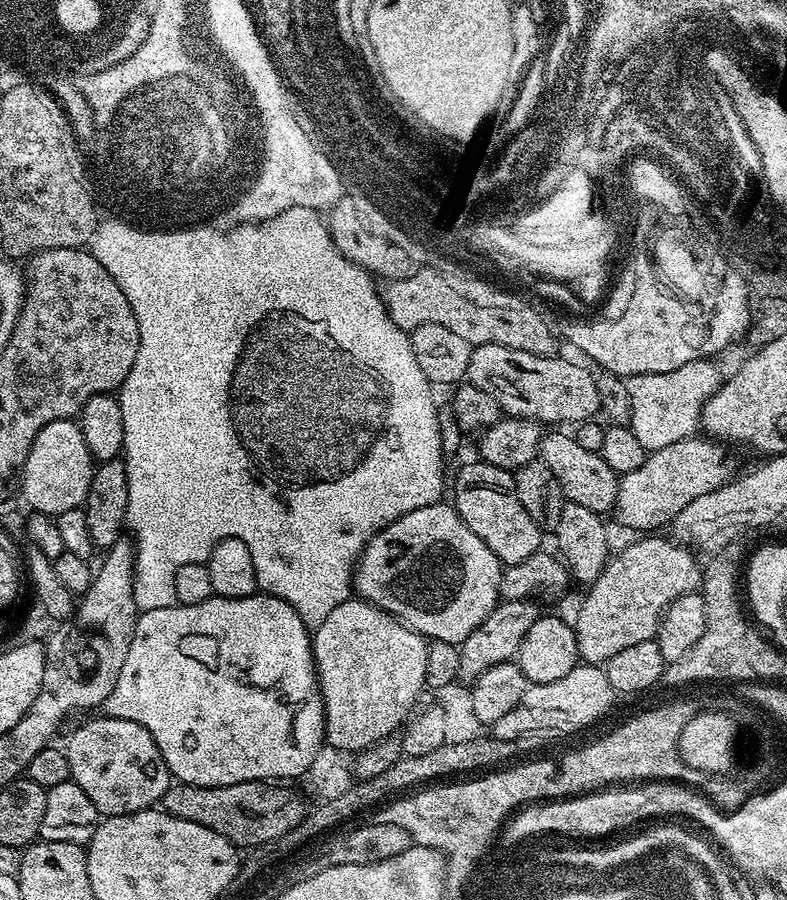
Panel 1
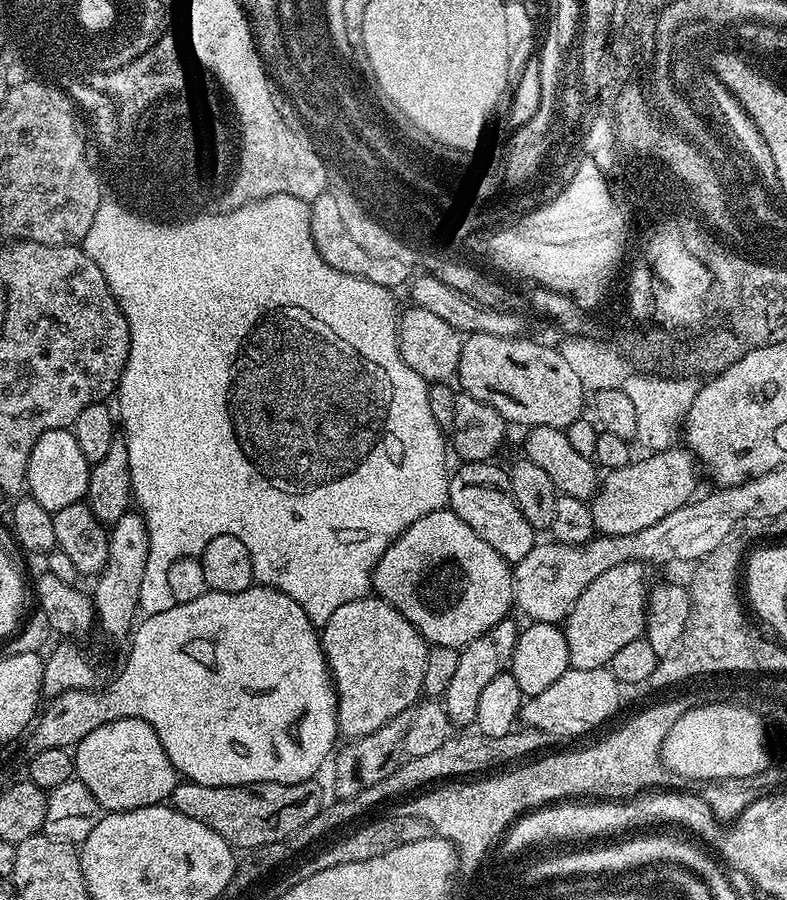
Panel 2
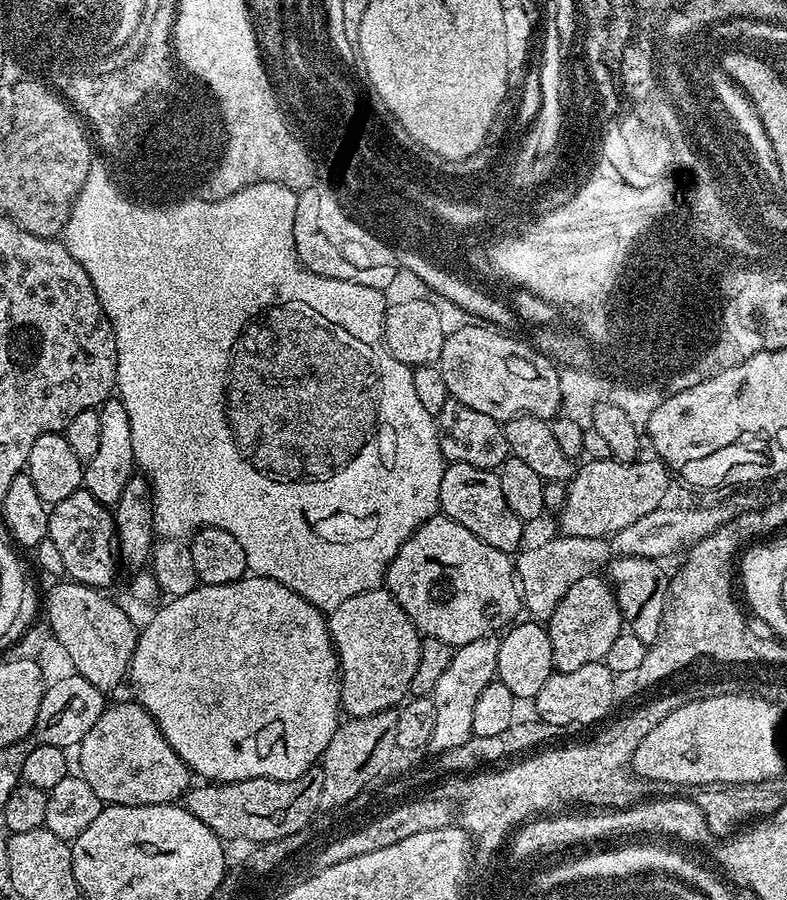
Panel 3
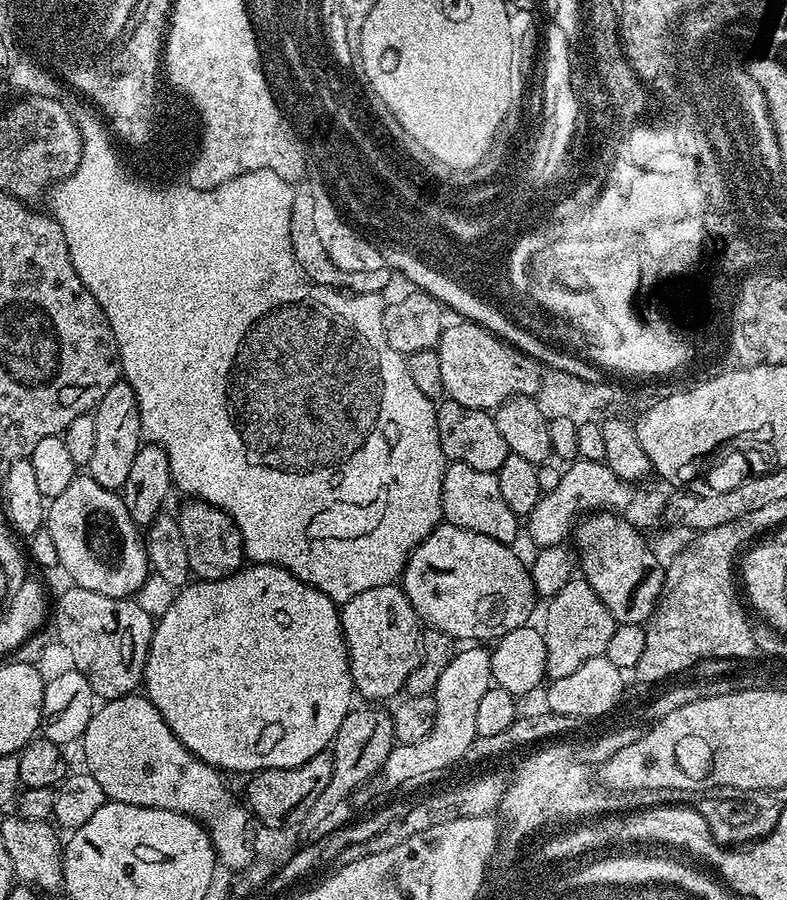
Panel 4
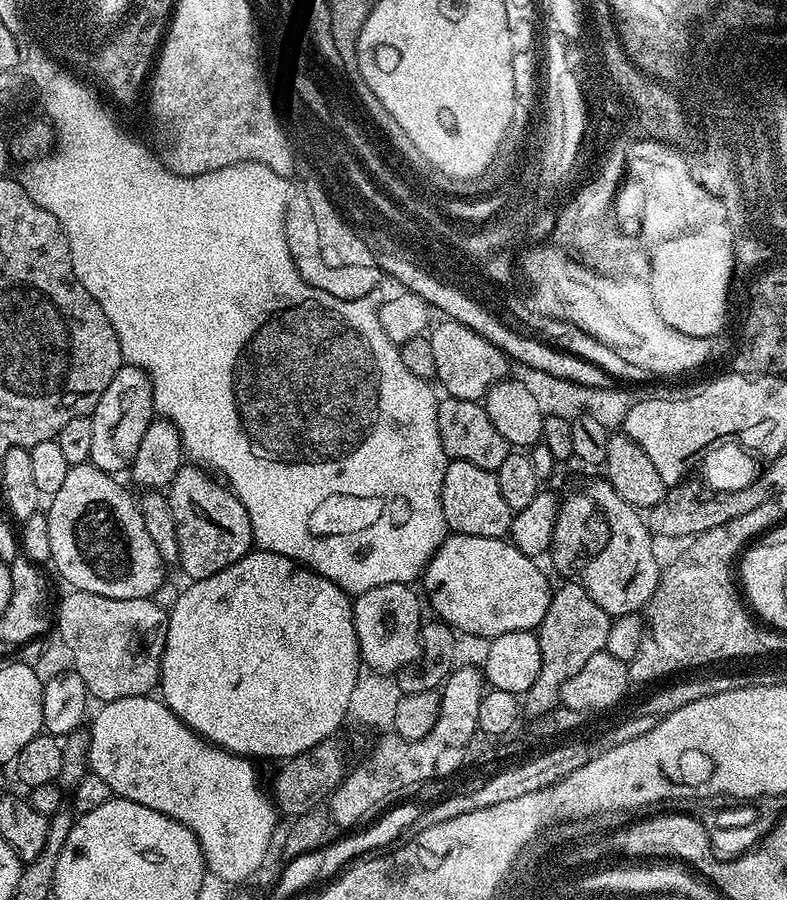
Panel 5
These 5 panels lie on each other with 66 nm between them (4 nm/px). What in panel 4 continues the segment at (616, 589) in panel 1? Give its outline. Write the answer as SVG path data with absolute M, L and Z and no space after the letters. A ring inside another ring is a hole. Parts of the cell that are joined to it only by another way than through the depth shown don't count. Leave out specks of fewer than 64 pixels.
M583 578L568 580L547 604L548 613L544 616L542 631L546 642L547 679L553 681L566 678L566 674L574 674L582 662L604 655L606 646L610 646L610 636L614 634L617 622L599 594Z

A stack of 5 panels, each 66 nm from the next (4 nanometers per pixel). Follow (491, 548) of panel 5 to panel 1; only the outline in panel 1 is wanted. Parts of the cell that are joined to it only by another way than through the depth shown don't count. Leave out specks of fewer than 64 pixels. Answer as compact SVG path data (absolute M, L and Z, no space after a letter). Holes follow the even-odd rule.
M444 503L422 506L373 536L354 569L354 588L359 599L389 612L429 641L441 640L459 646L501 603L502 565L490 546L462 522L455 507Z

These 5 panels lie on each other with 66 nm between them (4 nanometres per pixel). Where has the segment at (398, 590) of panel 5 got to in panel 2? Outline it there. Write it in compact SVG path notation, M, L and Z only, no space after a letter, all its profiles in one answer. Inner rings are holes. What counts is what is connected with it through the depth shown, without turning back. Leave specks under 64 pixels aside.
M376 594L338 606L322 626L324 654L336 685L336 717L341 737L374 734L421 699L429 645L415 624Z

